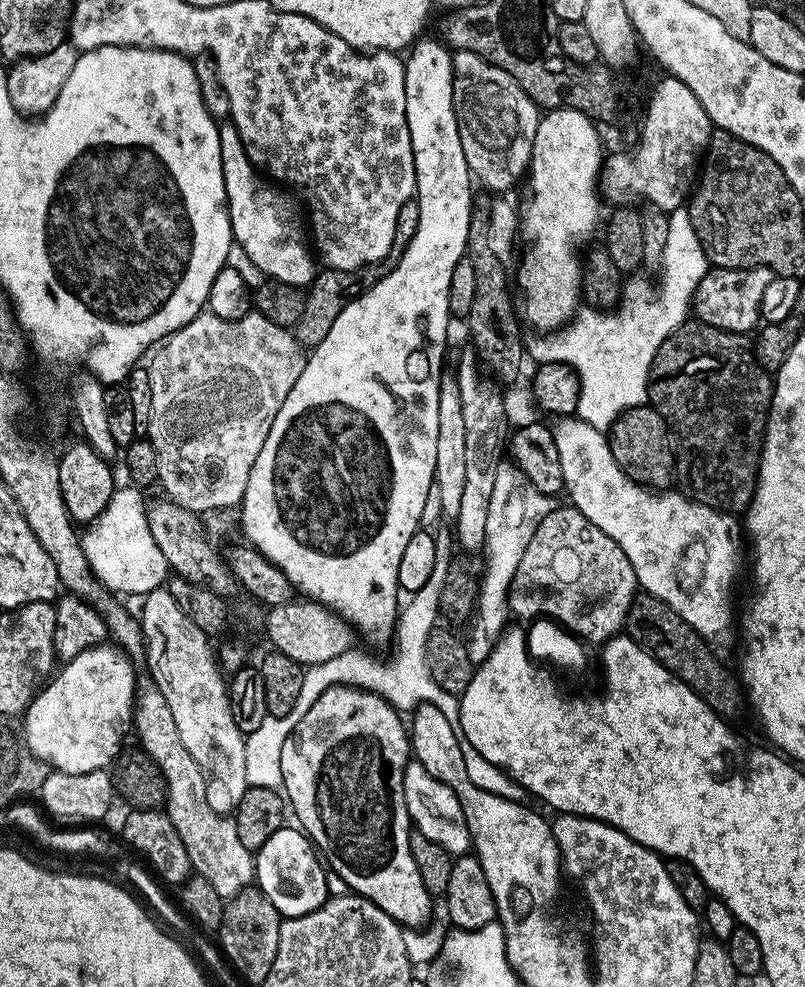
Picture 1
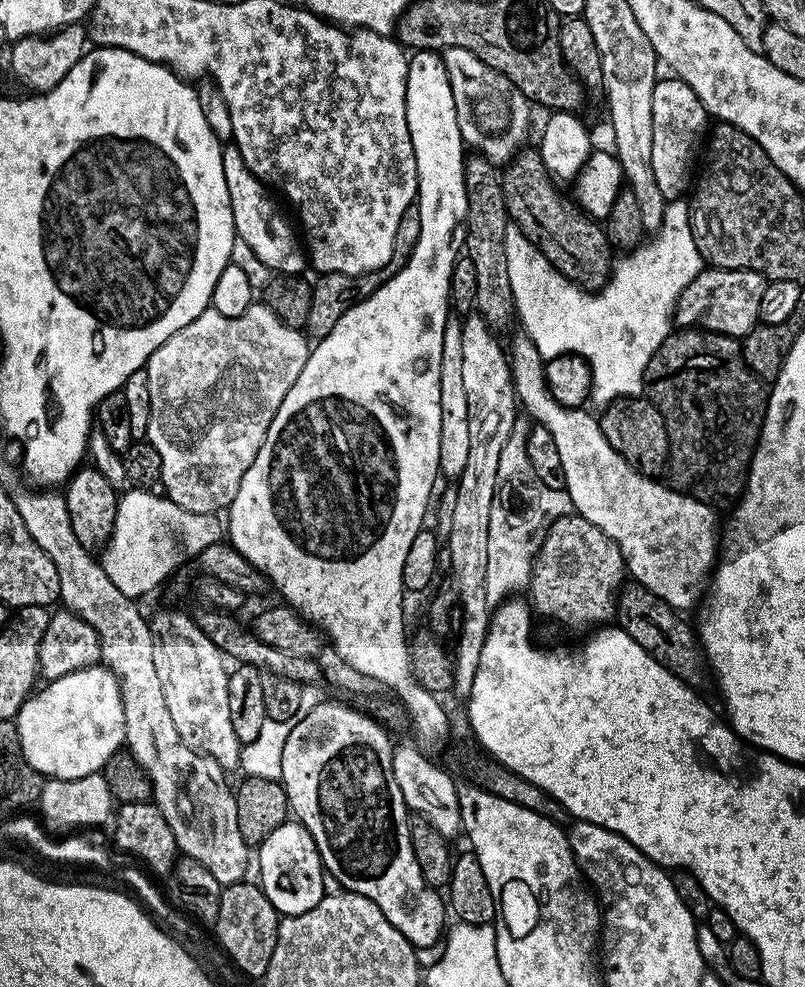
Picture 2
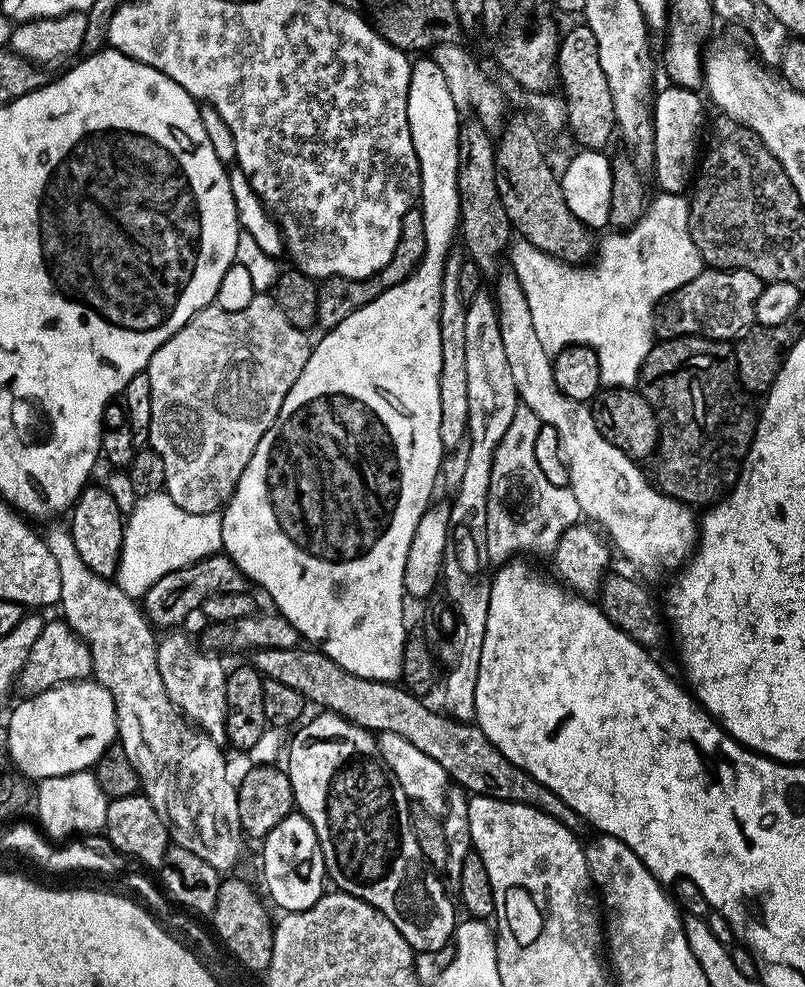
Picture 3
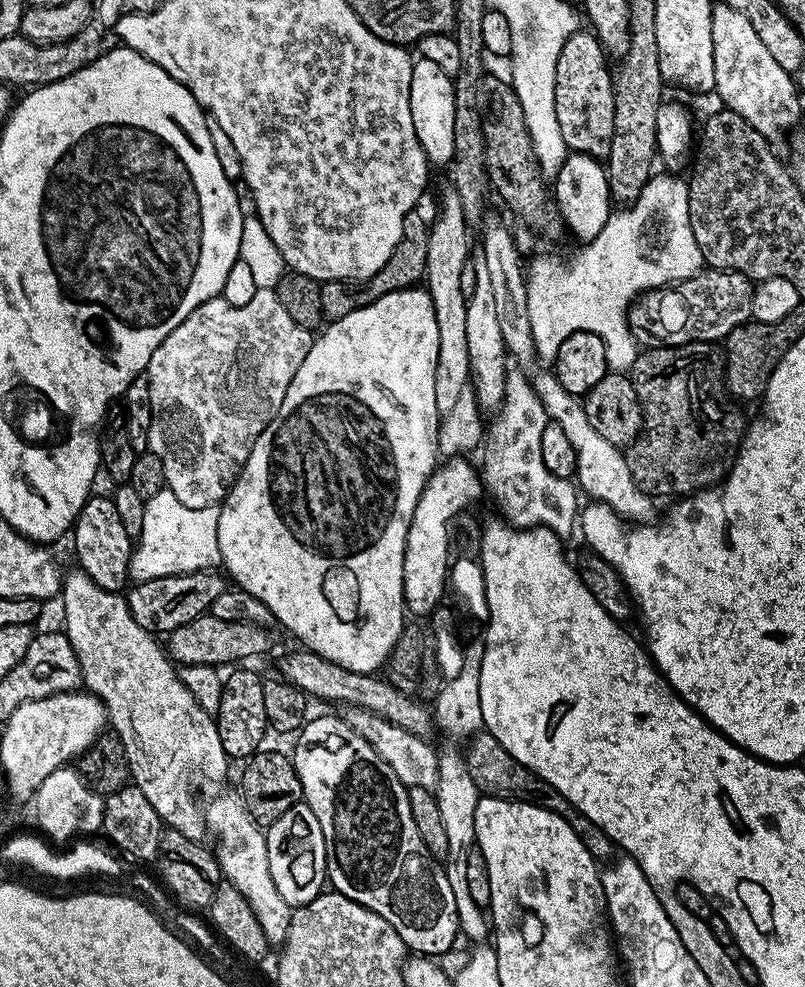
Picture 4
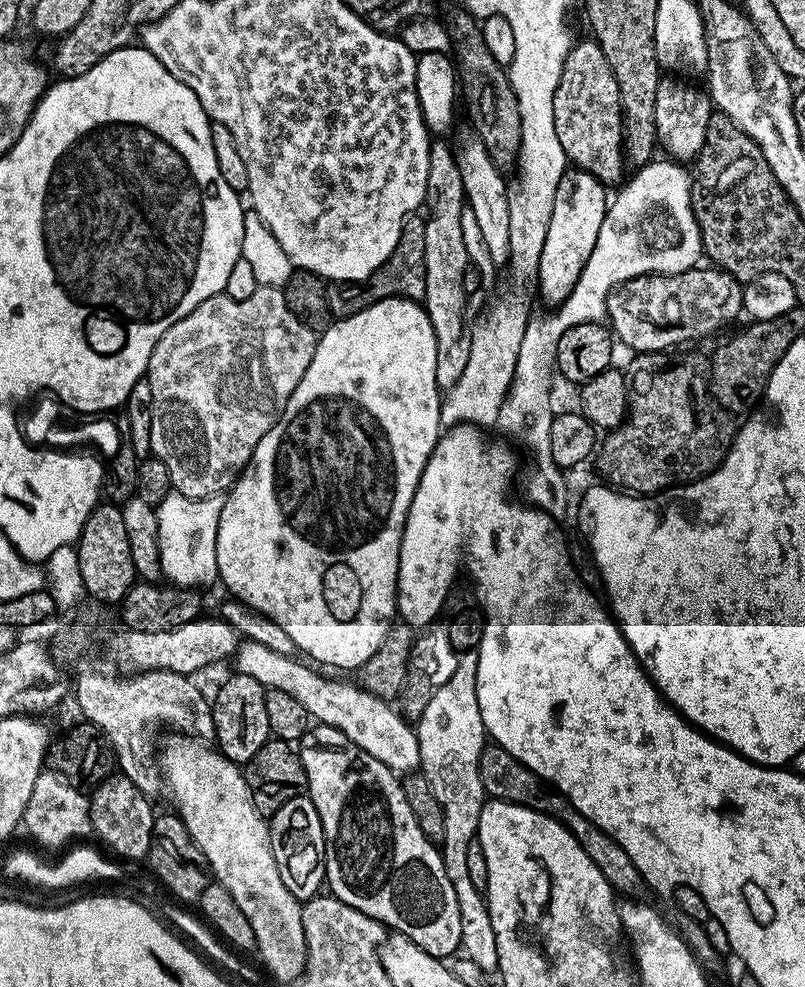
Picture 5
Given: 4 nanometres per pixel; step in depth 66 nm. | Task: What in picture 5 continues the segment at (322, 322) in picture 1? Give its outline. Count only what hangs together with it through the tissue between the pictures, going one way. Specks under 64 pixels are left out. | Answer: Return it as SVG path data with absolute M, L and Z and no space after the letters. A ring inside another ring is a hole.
M413 214L404 221L404 229L398 238L398 246L394 246L394 254L390 254L390 258L386 258L386 262L382 262L382 266L378 266L378 270L374 274L370 274L364 280L332 282L327 285L329 310L333 317L353 316L378 302L389 300L395 296L399 296L401 300L423 301L426 294L426 226L424 221L425 217L420 214Z

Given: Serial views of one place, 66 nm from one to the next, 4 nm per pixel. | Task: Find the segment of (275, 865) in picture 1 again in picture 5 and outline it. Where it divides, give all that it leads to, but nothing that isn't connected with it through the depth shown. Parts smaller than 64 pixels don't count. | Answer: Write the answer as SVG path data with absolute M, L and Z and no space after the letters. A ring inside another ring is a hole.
M306 794L290 798L286 806L282 806L271 816L270 827L274 862L278 862L278 874L282 874L286 890L290 890L290 894L294 894L294 898L298 901L311 900L326 884L324 831L314 802Z

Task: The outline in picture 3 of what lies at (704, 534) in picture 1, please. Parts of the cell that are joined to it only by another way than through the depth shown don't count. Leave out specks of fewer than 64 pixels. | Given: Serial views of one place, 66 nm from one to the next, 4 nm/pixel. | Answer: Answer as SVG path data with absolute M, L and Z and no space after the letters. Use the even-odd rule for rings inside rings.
M510 270L501 271L494 285L498 327L519 403L529 407L541 424L549 424L558 430L560 448L568 464L568 483L581 513L589 516L589 521L597 520L592 522L601 529L605 528L607 539L614 548L616 543L617 550L634 567L644 572L656 572L660 567L679 569L691 557L698 543L698 516L692 513L695 511L680 500L663 496L655 483L640 473L641 465L635 459L612 446L598 432L591 407L585 401L566 398L566 394L558 390L552 357L542 347L538 330L534 330L530 304L526 302L526 294L516 275Z

